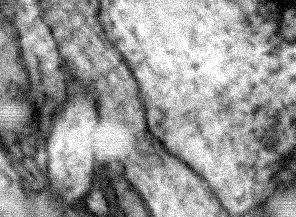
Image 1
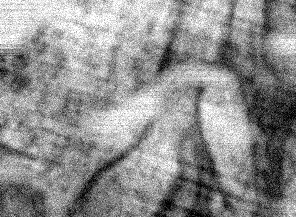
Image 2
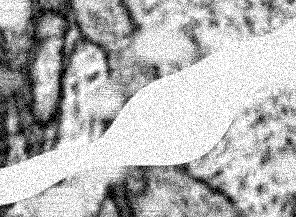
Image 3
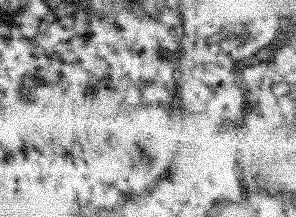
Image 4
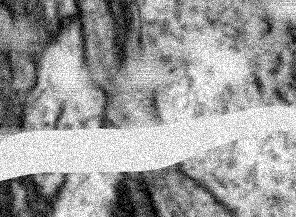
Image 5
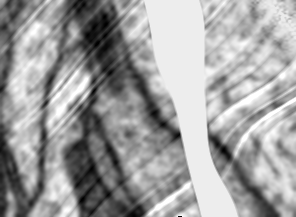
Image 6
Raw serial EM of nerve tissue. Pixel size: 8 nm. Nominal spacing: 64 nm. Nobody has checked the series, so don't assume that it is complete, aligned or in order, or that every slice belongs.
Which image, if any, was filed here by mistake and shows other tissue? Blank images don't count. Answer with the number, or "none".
4

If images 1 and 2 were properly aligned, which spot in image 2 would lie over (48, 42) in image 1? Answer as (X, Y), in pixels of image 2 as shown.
(237, 21)

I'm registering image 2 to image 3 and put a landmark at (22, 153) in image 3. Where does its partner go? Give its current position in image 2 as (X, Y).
(288, 160)

